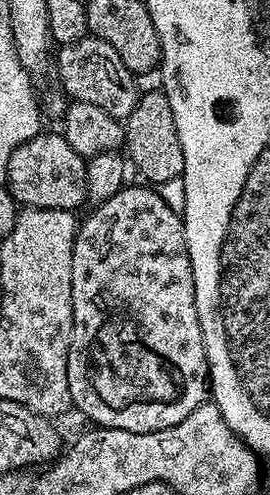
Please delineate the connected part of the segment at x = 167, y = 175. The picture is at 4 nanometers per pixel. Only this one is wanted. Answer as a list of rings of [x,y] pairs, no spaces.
[[[142,92],[135,109],[123,121],[124,152],[132,168],[134,165],[146,177],[142,178],[153,187],[159,187],[167,183],[167,179],[175,179],[183,174],[183,147],[179,143],[179,131],[175,131],[175,115],[171,115],[171,103],[165,92],[156,92]]]

